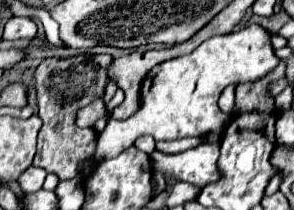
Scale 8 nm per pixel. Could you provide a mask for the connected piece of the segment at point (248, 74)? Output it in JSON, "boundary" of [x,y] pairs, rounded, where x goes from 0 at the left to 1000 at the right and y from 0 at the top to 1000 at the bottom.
{"boundary":[[[844,119],[803,157],[701,186],[653,252],[531,310],[483,395],[476,519],[422,576],[374,567],[333,652],[327,767],[381,757],[456,690],[476,643],[517,643],[531,671],[585,671],[619,652],[687,652],[714,624],[755,633],[782,557],[748,529],[741,462],[782,395],[871,386],[946,310],[946,271],[918,214],[918,157],[884,119]]]}

